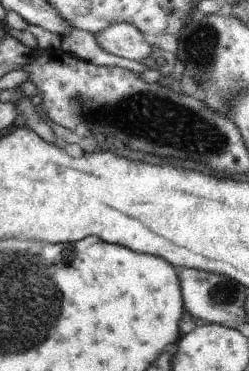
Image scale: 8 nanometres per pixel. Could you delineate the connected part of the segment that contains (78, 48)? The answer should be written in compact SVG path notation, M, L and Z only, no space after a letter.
M71 26L67 36L63 36L60 51L65 51L73 57L79 57L97 66L119 67L135 73L144 71L141 62L121 58L103 51L91 32L74 26Z

